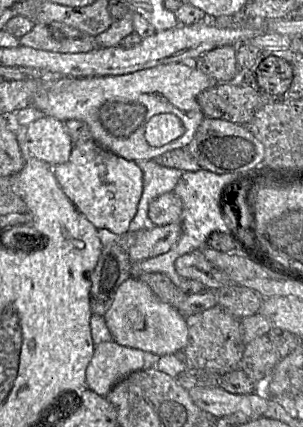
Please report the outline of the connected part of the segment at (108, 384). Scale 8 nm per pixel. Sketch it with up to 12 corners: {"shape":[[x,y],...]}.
{"shape":[[115,341],[95,346],[87,387],[106,396],[159,356]]}

